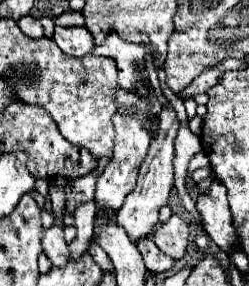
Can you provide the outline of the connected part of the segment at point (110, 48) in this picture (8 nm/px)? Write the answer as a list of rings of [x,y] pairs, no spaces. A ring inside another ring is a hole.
[[[109,31],[109,35],[105,37],[105,41],[101,45],[93,45],[91,53],[113,57],[115,63],[117,63],[117,69],[119,69],[119,85],[145,95],[145,91],[147,91],[147,73],[145,73],[145,67],[143,67],[145,65],[145,51],[143,51],[141,45],[129,43],[129,41],[121,39],[115,31]],[[137,65],[143,71],[141,79],[145,83],[141,83],[135,77],[135,67]]]

